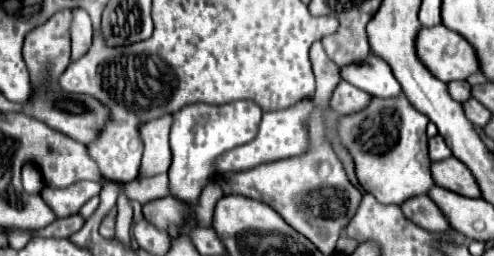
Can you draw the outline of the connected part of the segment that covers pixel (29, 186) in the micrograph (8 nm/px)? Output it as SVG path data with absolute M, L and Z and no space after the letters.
M24 166L22 168L22 182L24 182L24 190L30 192L30 194L38 194L44 186L40 170L34 168L34 166Z

